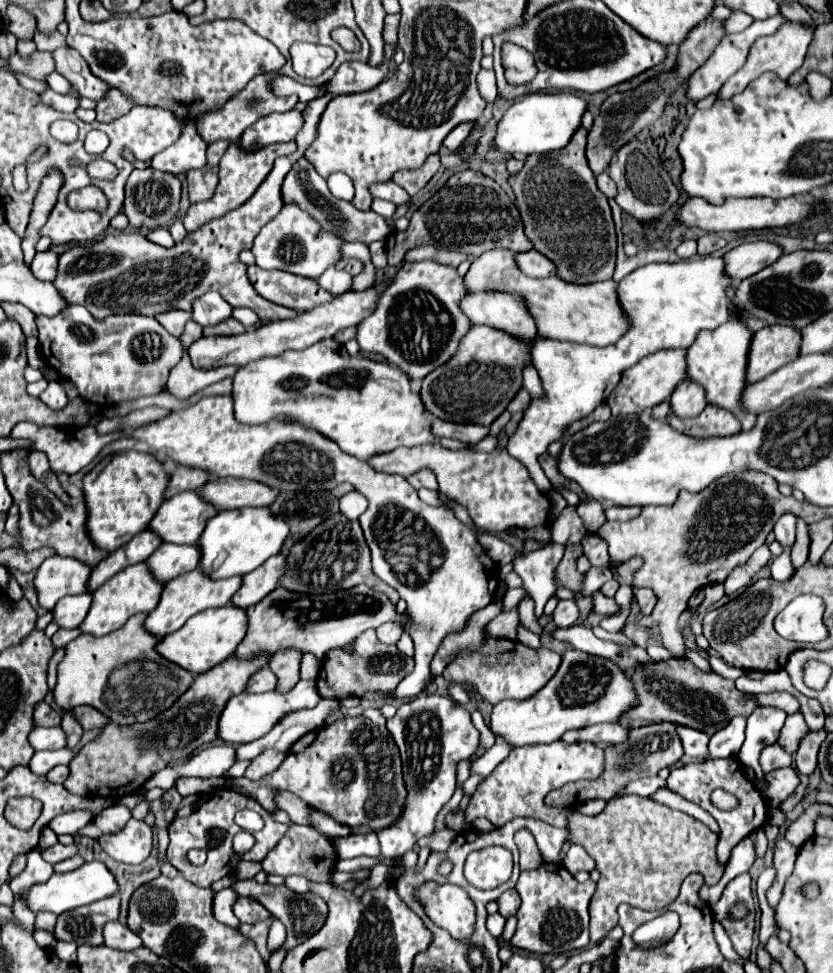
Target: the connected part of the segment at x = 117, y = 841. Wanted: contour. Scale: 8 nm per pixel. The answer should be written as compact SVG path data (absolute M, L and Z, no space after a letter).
M130 818L122 830L98 836L98 844L118 862L142 864L152 850L152 830L142 820Z

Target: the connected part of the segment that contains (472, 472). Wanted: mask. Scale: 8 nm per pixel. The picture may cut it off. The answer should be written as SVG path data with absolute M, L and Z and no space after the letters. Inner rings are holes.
M426 444L426 446L416 446L416 448L396 448L394 452L374 456L368 464L372 468L380 470L380 472L386 472L386 474L402 474L406 478L412 476L414 472L422 470L422 468L434 470L434 474L438 476L440 492L446 494L448 498L464 504L468 508L468 512L470 512L472 522L478 528L488 530L488 532L502 532L502 530L508 530L510 526L522 528L522 530L536 528L536 526L548 524L548 518L550 518L550 500L548 500L548 496L542 494L536 488L534 480L528 474L528 468L520 460L514 460L506 450L494 450L494 452L486 454L486 452L474 450L472 446L462 448L462 450L448 450L448 448L440 446L440 444Z

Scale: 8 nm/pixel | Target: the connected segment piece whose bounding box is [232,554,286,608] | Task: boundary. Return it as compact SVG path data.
M276 554L276 556L268 558L254 572L244 576L240 590L232 598L232 604L240 606L240 608L258 604L264 596L268 596L274 588L280 586L282 572L286 572L286 556Z

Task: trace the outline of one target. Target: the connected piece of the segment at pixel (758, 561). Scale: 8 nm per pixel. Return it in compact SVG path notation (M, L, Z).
M774 534L768 536L766 544L764 544L762 548L758 548L758 550L750 556L750 560L748 560L746 564L734 568L734 570L728 574L728 578L724 580L724 588L726 588L726 594L728 594L728 596L734 596L734 594L740 592L742 588L746 588L746 586L752 582L752 578L766 566L766 562L772 558L772 554L768 552L768 544L770 544L770 542L774 542Z

